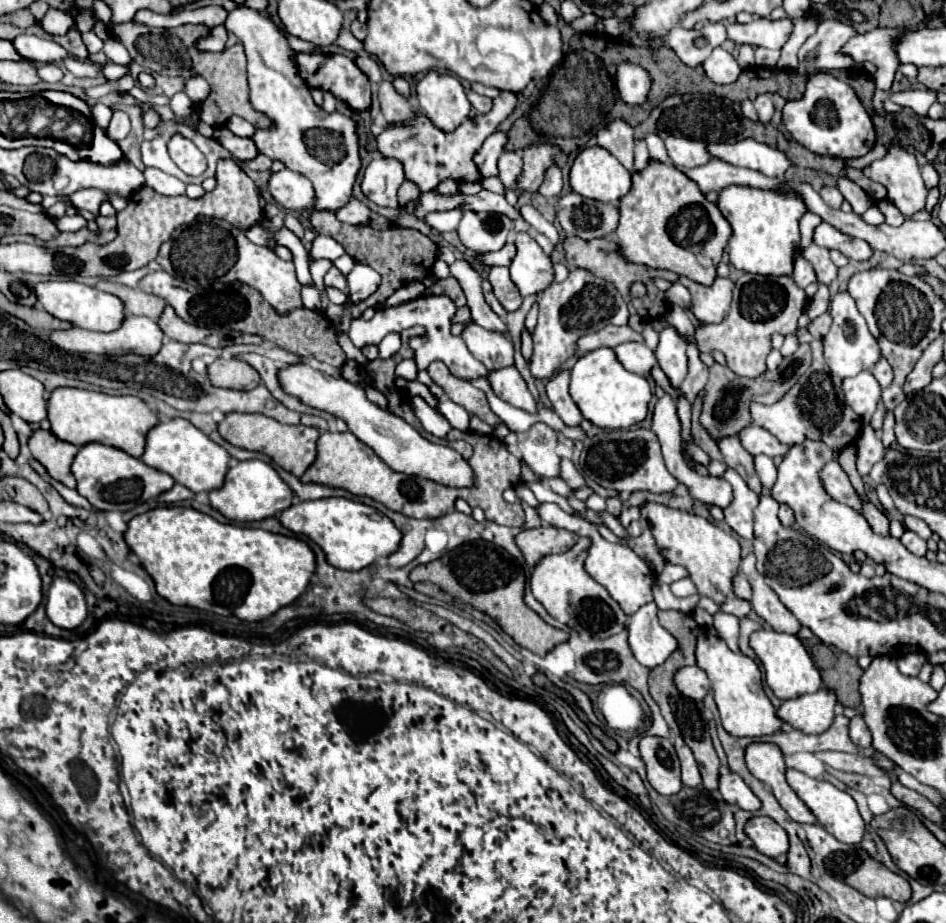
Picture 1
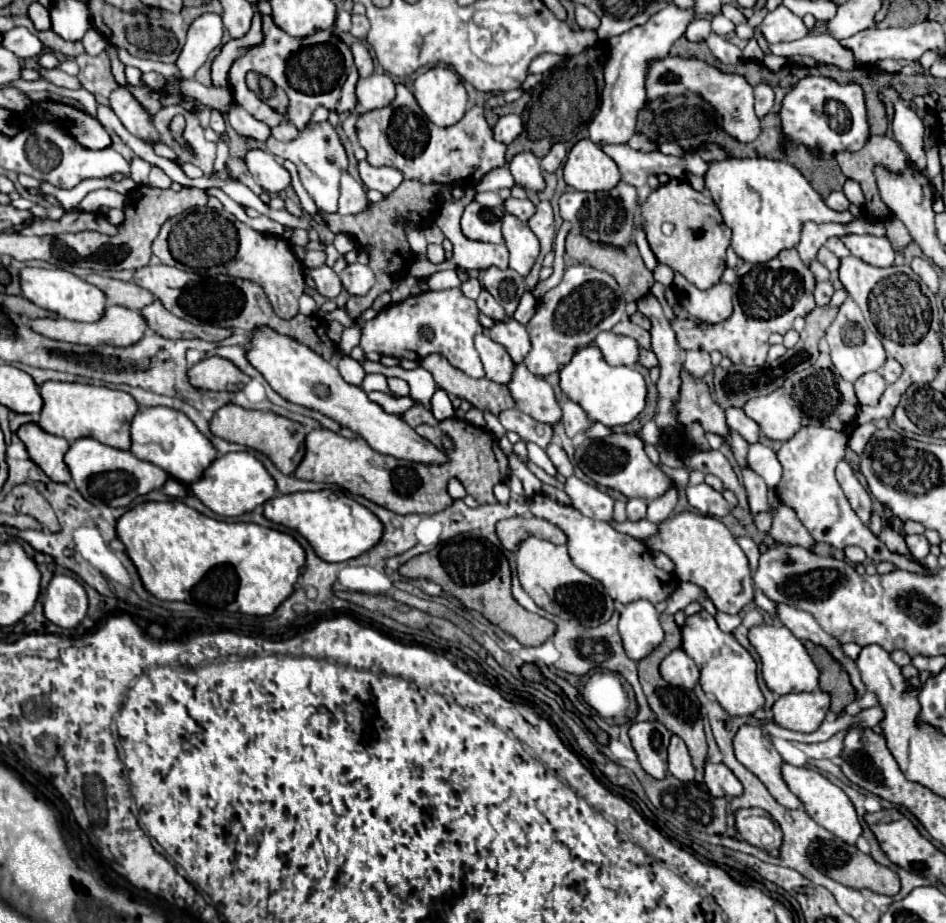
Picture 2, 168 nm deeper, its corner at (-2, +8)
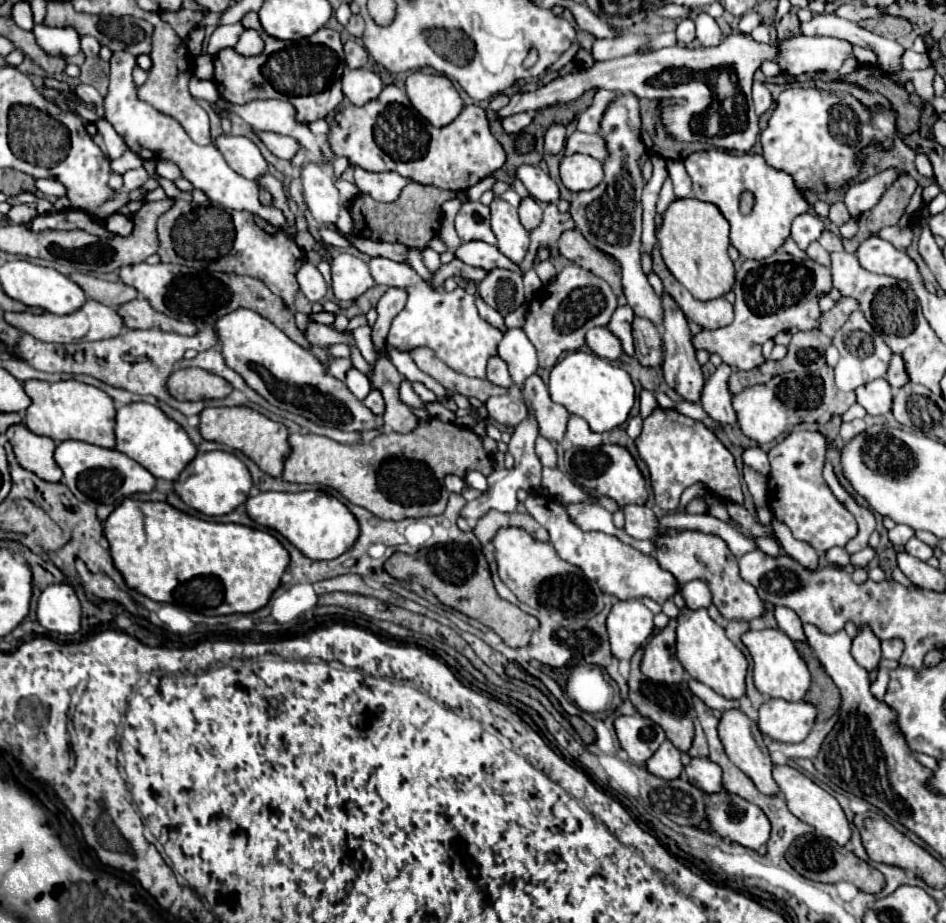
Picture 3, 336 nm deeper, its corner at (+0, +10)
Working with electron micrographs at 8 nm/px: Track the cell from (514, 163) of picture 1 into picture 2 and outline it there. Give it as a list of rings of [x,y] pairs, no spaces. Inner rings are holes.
[[[530,152],[514,156],[514,160],[510,164],[510,172],[512,172],[516,184],[522,186],[528,192],[536,192],[538,194],[538,192],[542,192],[546,188],[538,158],[534,154],[530,154]]]

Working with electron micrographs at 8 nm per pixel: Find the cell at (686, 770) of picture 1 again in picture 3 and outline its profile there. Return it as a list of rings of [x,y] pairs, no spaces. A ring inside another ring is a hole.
[[[666,740],[656,754],[646,762],[646,770],[652,770],[652,774],[660,776],[660,778],[668,778],[668,780],[676,780],[682,770],[684,770],[684,762],[682,762],[682,752],[676,750],[676,746]]]

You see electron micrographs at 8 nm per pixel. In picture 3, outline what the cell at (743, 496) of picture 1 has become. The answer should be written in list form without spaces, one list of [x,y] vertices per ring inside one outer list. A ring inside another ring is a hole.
[[[656,408],[644,420],[644,428],[642,434],[636,438],[636,446],[642,460],[650,468],[654,498],[662,510],[674,512],[678,508],[680,494],[700,480],[708,486],[708,490],[720,494],[724,500],[742,502],[742,490],[734,458],[728,448],[716,438],[716,434],[704,424],[686,418],[676,410]]]

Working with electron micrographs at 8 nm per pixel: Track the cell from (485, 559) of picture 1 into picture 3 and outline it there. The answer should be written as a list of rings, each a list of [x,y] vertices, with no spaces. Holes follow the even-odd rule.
[[[438,544],[432,548],[418,550],[414,556],[396,552],[392,560],[386,560],[384,564],[386,572],[398,580],[418,580],[426,590],[430,590],[442,604],[480,620],[484,626],[492,628],[508,646],[522,648],[530,644],[532,632],[538,630],[540,622],[522,612],[518,606],[502,600],[494,588],[492,574],[488,568],[488,562],[480,548],[474,548],[470,544]]]

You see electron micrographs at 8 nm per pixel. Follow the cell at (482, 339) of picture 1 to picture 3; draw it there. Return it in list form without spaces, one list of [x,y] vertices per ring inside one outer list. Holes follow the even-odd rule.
[[[490,356],[490,360],[488,360],[488,380],[494,382],[496,386],[504,386],[504,388],[510,388],[514,384],[510,374],[508,374],[508,366],[500,356]]]

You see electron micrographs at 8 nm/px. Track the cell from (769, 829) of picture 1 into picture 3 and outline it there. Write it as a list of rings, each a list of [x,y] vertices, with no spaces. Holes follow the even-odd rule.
[[[726,790],[708,794],[708,822],[722,838],[738,842],[750,850],[758,850],[770,838],[770,822],[766,814],[752,802]]]

